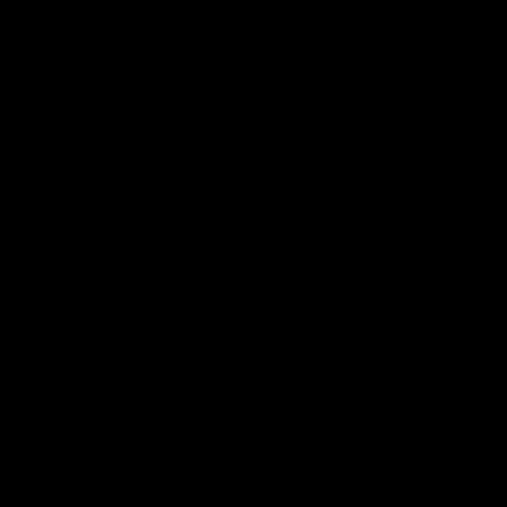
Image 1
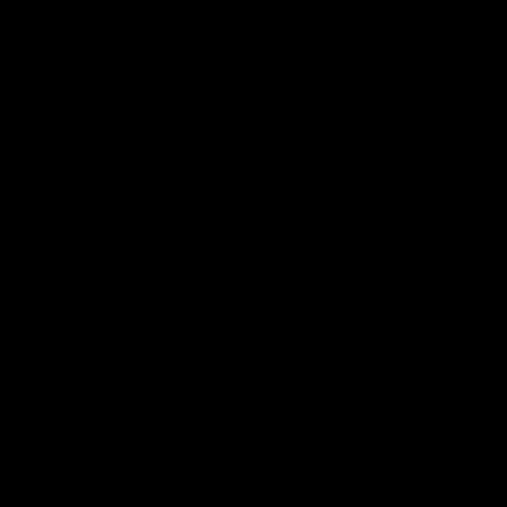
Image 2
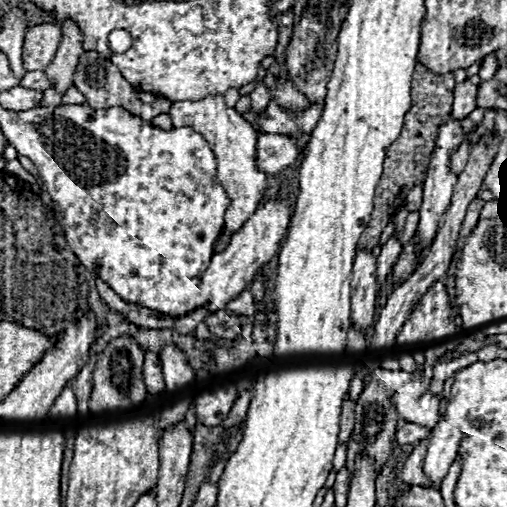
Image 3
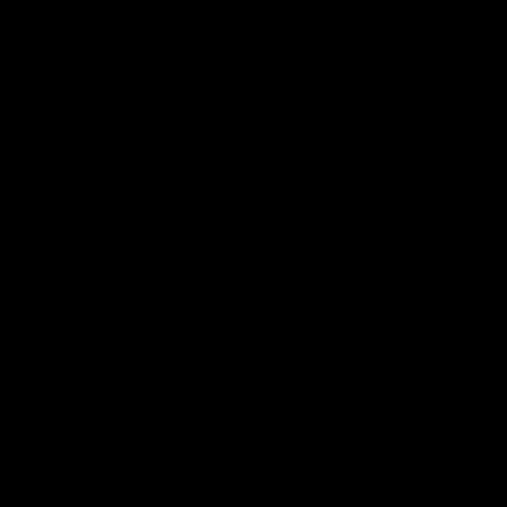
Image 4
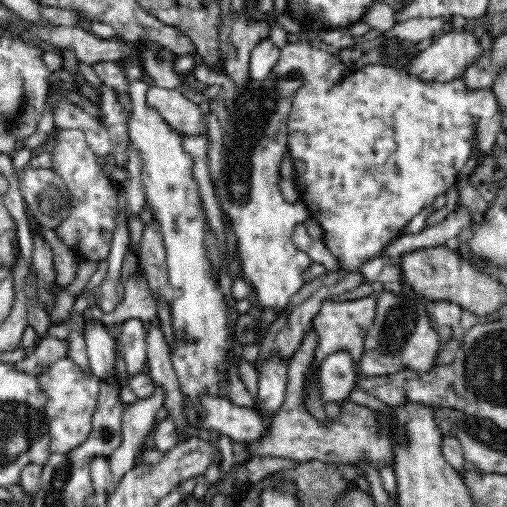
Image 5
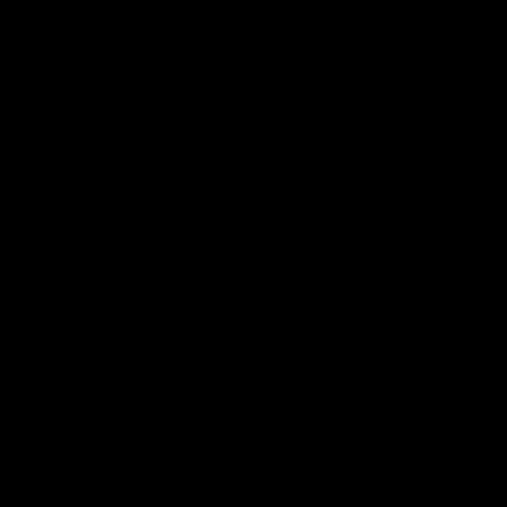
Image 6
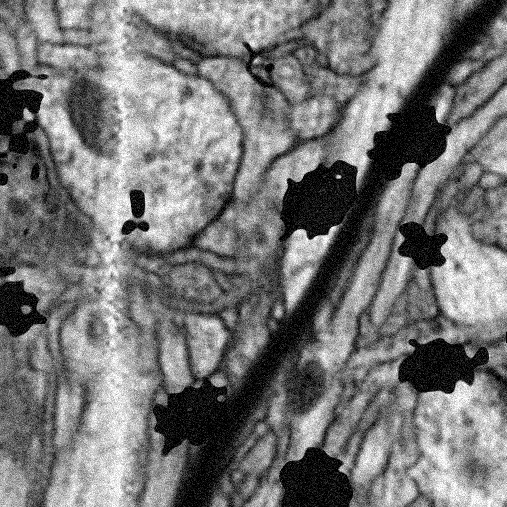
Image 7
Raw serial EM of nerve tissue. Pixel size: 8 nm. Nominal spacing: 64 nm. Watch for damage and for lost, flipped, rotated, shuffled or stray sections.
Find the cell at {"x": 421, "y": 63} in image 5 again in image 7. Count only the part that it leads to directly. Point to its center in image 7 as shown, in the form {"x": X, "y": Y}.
{"x": 66, "y": 58}

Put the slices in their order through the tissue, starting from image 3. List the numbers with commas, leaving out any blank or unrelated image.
3, 7, 5

